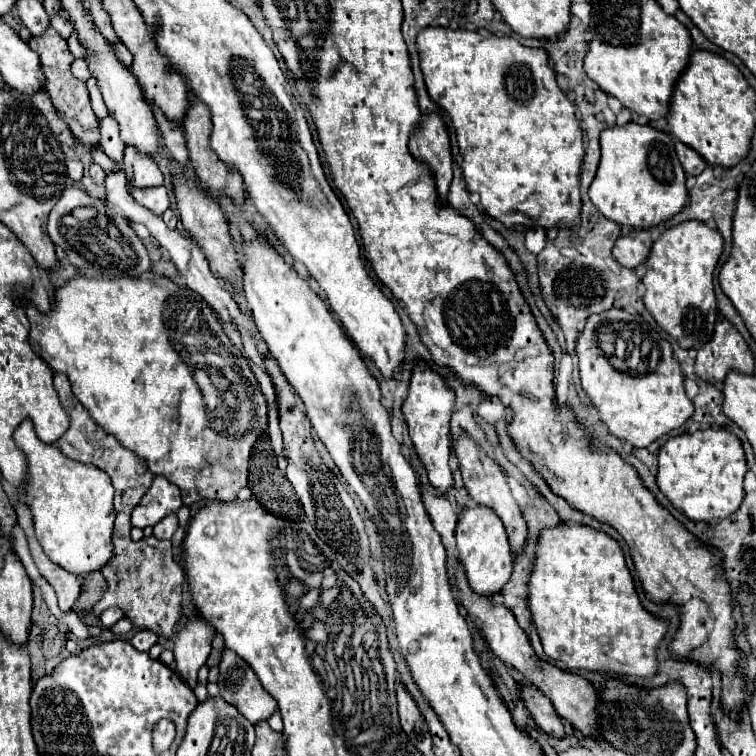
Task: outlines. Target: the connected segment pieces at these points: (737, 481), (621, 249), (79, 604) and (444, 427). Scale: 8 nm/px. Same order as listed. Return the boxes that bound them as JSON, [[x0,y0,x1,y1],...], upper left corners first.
[[658,429,748,521],[614,229,652,269],[76,571,104,613],[402,361,454,493]]

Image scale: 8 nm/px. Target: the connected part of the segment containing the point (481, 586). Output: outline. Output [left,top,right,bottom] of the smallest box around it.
[456,505,514,597]

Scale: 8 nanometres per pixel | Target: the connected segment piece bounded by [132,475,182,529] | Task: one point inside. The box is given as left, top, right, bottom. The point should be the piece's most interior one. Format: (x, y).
(163, 498)

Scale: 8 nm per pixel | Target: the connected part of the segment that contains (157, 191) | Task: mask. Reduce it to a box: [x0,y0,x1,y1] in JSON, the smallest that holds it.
[128,181,170,215]

